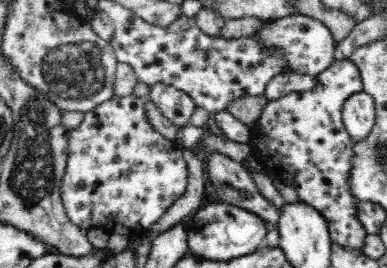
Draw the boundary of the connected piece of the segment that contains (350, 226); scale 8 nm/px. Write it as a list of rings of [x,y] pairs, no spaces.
[[[336,59],[328,70],[316,78],[316,90],[306,92],[291,92],[280,100],[269,100],[262,118],[251,129],[248,143],[251,153],[257,163],[274,179],[292,187],[299,194],[304,203],[314,207],[326,219],[331,240],[350,250],[362,249],[362,242],[366,238],[364,226],[356,219],[356,197],[349,192],[347,179],[349,178],[350,160],[354,142],[346,133],[342,121],[343,104],[357,92],[363,91],[363,81],[360,70],[351,60]]]

